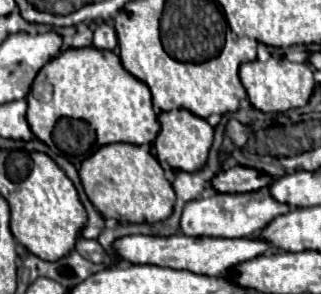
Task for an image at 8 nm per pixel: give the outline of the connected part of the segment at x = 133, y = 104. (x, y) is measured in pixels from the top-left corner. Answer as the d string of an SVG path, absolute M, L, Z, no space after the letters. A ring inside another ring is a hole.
M69 48L61 52L57 58L47 62L37 74L33 88L27 96L27 104L29 104L27 122L31 132L41 142L45 142L53 152L57 152L59 148L59 152L67 156L67 120L61 118L85 120L95 130L91 140L73 140L73 156L67 158L89 156L97 148L115 142L127 142L135 146L153 144L159 134L159 120L153 110L151 92L147 84L137 80L133 74L129 74L123 68L121 58L109 50ZM53 134L59 140L57 142L59 146L55 146ZM95 136L97 136L97 144L95 144Z

